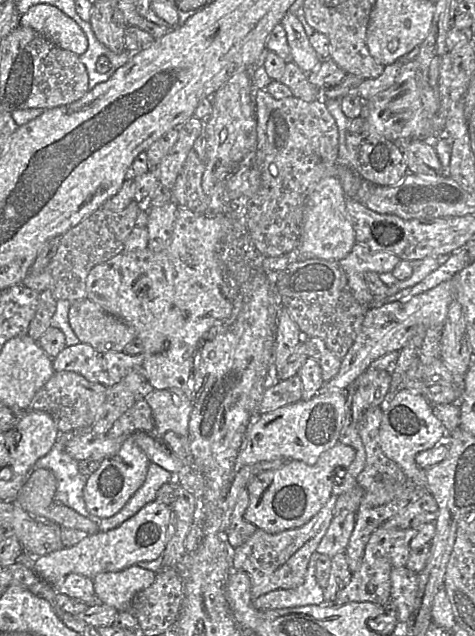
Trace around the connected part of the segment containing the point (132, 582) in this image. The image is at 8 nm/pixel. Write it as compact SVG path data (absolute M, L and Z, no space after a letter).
M138 567L100 573L92 580L94 594L101 603L116 608L119 612L127 611L133 597L149 587L155 580L157 572Z

